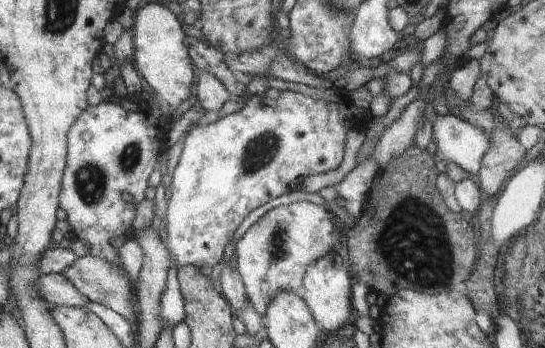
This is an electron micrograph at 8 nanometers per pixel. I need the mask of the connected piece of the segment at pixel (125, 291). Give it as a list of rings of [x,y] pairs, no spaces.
[[[84,255],[75,259],[63,272],[61,272],[71,284],[89,301],[98,302],[115,310],[117,314],[121,314],[123,318],[129,322],[133,328],[137,322],[137,317],[134,311],[135,299],[133,288],[130,290],[129,278],[125,274],[123,268],[116,267],[114,264],[107,262],[91,255]]]

